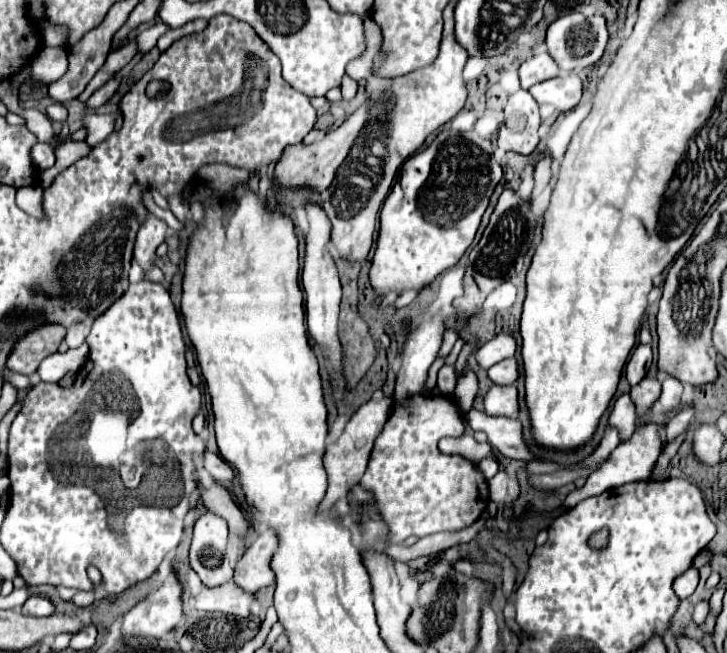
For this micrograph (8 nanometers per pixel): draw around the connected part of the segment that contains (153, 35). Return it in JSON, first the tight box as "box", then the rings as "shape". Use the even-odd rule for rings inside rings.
{"box":[134,23,168,53],"shape":[[[154,23],[150,29],[140,31],[140,33],[134,37],[134,39],[136,39],[136,45],[138,45],[138,53],[148,53],[148,51],[156,45],[158,37],[160,37],[164,31],[168,31],[168,25],[164,25],[164,23]]]}

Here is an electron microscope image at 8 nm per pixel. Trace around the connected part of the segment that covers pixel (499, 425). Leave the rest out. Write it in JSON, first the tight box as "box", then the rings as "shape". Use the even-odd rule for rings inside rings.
{"box":[466,407,534,461],"shape":[[[472,407],[466,415],[468,425],[474,431],[484,431],[488,435],[488,443],[500,451],[504,457],[530,461],[534,455],[530,453],[528,443],[524,441],[522,423],[512,417],[492,417],[484,411]]]}

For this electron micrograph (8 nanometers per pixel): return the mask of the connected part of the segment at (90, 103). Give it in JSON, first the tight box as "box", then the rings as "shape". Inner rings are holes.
{"box":[86,79,118,111],"shape":[[[110,79],[104,87],[100,87],[88,101],[86,101],[86,109],[88,111],[94,111],[94,109],[98,109],[100,105],[104,105],[110,97],[112,97],[112,93],[118,89],[118,79]]]}

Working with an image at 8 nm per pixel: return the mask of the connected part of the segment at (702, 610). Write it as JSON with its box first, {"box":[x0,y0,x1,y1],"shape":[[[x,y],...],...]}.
{"box":[694,601,710,627],"shape":[[[698,601],[696,607],[694,607],[694,623],[698,627],[704,627],[708,615],[710,615],[710,603],[708,601]]]}

